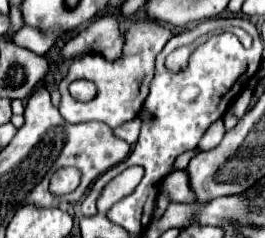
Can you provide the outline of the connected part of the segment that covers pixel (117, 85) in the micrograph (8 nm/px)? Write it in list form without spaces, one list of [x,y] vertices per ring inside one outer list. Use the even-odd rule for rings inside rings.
[[[144,20],[144,22],[132,24],[126,36],[128,36],[128,46],[124,46],[124,58],[120,62],[108,62],[100,54],[84,54],[84,56],[72,60],[68,74],[58,84],[58,90],[62,94],[58,110],[66,122],[82,124],[82,122],[96,120],[96,122],[108,124],[110,128],[116,128],[116,126],[132,120],[134,116],[138,116],[138,112],[142,110],[142,104],[148,96],[148,86],[150,86],[152,74],[154,74],[154,58],[164,48],[164,44],[172,38],[172,32],[168,28],[162,28],[160,24],[152,24],[152,22]],[[79,78],[90,78],[96,84],[98,96],[92,102],[80,104],[70,95],[69,85]]]

